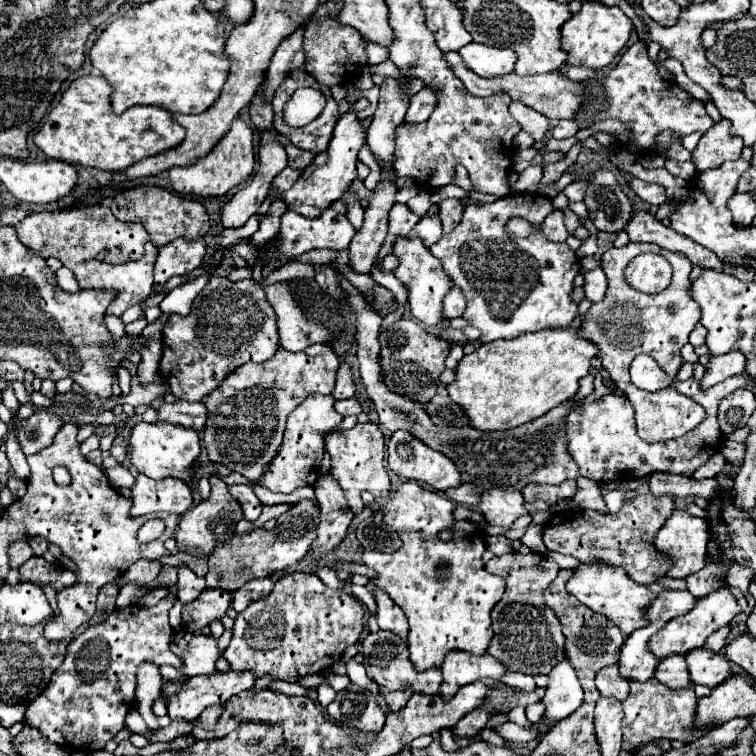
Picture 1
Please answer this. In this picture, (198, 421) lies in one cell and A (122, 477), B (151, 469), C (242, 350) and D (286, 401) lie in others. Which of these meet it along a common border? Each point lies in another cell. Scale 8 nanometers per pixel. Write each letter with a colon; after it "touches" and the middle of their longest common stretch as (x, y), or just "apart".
A: apart
B: touches (179, 424)
C: touches (189, 401)
D: touches (205, 414)

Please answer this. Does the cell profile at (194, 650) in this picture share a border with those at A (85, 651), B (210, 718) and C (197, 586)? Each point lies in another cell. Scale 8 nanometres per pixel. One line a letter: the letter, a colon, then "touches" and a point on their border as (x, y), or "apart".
A: touches (181, 663)
B: apart
C: apart

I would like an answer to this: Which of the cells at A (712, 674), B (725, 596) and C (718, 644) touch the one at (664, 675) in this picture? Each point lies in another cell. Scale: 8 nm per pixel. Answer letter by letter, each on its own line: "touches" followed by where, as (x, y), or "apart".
A: touches (688, 670)
B: touches (671, 655)
C: apart

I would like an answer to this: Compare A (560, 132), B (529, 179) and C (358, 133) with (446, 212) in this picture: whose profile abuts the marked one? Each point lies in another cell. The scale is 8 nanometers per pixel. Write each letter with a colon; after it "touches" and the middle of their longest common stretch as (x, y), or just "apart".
A: apart
B: apart
C: apart

